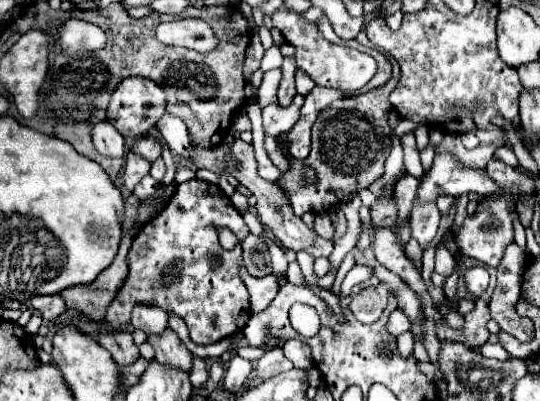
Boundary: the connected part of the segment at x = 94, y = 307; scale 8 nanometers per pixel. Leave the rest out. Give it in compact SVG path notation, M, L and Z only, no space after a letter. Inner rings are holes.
M127 230L113 264L105 272L101 272L101 276L93 284L67 288L65 292L61 292L61 298L65 300L69 310L77 310L81 316L95 322L103 320L107 306L111 304L121 284L125 282L125 276L127 276L125 256L131 248L131 240L133 240L133 230Z

